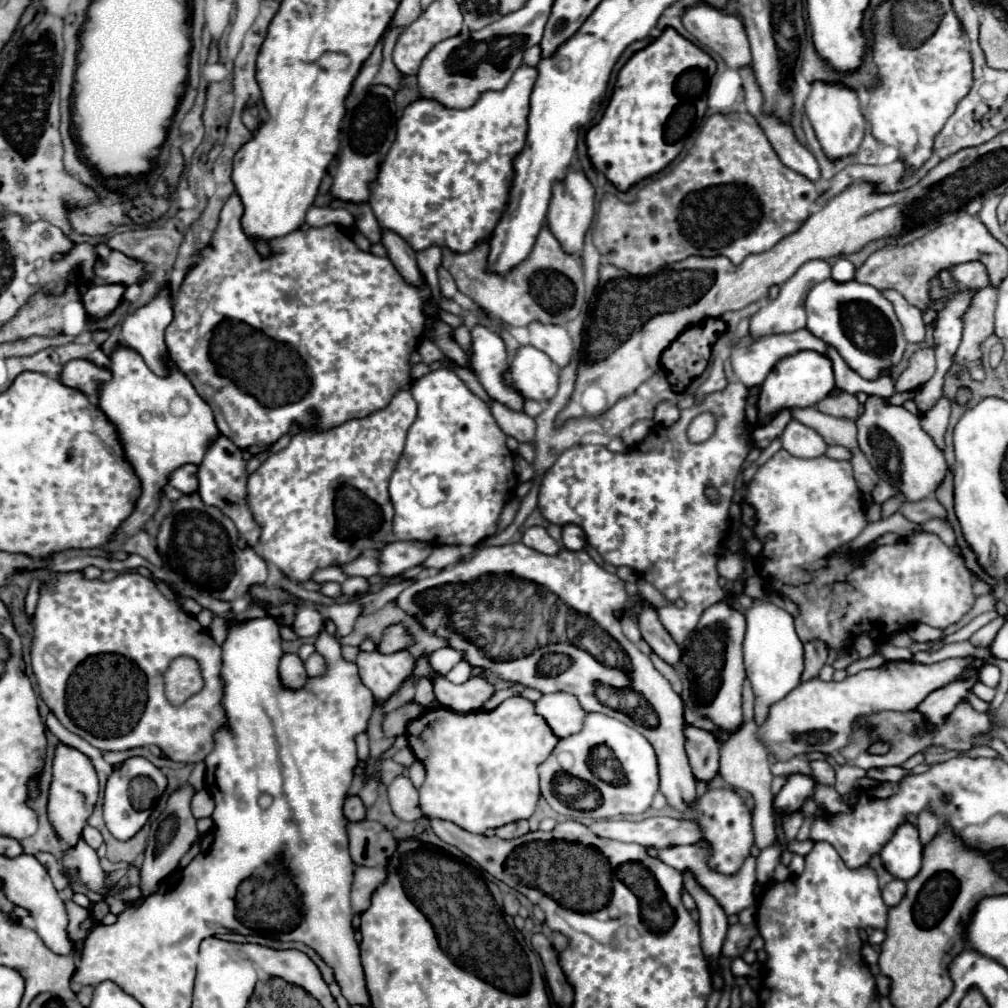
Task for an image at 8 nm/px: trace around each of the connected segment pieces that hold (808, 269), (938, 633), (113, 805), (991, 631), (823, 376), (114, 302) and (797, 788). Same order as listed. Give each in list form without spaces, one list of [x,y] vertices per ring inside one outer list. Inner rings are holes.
[[[807,261],[807,265],[803,265],[787,283],[781,285],[779,297],[769,301],[767,307],[759,309],[753,317],[751,317],[751,325],[749,325],[749,335],[753,339],[761,339],[763,335],[783,335],[783,333],[795,333],[799,329],[805,327],[807,321],[807,313],[803,311],[803,299],[807,297],[807,291],[811,291],[811,283],[821,283],[823,279],[831,277],[831,267],[827,261]]]
[[[921,623],[921,625],[915,625],[913,629],[909,629],[909,635],[915,641],[919,641],[919,643],[923,643],[923,641],[935,641],[935,639],[943,637],[943,629],[933,629],[933,627]]]
[[[131,757],[131,759],[123,761],[119,767],[113,769],[113,773],[109,775],[107,785],[105,785],[103,817],[105,817],[105,825],[107,825],[107,829],[111,831],[111,835],[117,837],[117,839],[121,839],[121,841],[131,839],[131,837],[145,825],[145,821],[149,819],[149,813],[151,813],[149,809],[145,809],[145,811],[133,809],[131,799],[129,799],[129,783],[131,783],[133,777],[139,777],[139,775],[145,775],[145,777],[149,777],[151,781],[154,781],[160,794],[165,791],[168,784],[167,777],[161,773],[161,769],[157,769],[157,767],[155,767],[151,761],[147,761],[145,757]]]
[[[1003,617],[993,619],[993,621],[991,621],[991,623],[987,623],[985,627],[981,627],[977,633],[973,633],[971,643],[973,643],[975,647],[987,647],[987,645],[991,645],[993,637],[997,635],[997,631],[1001,629],[1001,625],[1003,625],[1005,621],[1007,621],[1007,619],[1003,619]]]
[[[799,351],[797,355],[779,361],[777,367],[763,381],[759,389],[759,399],[757,399],[759,421],[765,417],[773,419],[783,409],[813,407],[821,399],[825,399],[833,389],[835,389],[835,381],[833,381],[831,361],[815,351]]]
[[[91,285],[83,295],[81,301],[85,305],[85,311],[91,319],[105,319],[109,317],[117,305],[121,303],[125,293],[123,285]]]
[[[791,775],[785,783],[785,787],[775,795],[775,809],[777,813],[785,813],[785,811],[797,811],[803,807],[803,803],[807,799],[813,797],[815,791],[815,779],[811,775]]]

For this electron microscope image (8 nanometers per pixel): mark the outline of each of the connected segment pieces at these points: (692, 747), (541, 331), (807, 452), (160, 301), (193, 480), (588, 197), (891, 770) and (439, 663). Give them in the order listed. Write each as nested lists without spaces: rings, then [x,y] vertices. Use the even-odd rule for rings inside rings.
[[[685,725],[685,749],[689,765],[697,781],[709,783],[719,773],[719,743],[717,739],[703,729]]]
[[[531,323],[529,335],[531,335],[531,345],[547,353],[559,369],[567,367],[567,363],[573,357],[573,339],[565,327]]]
[[[791,421],[785,427],[781,441],[783,441],[783,449],[787,449],[791,455],[803,457],[803,459],[821,457],[827,451],[827,443],[823,443],[823,437],[799,421]]]
[[[163,289],[149,305],[137,309],[133,315],[129,315],[123,321],[123,329],[121,329],[121,341],[139,351],[139,355],[143,357],[143,361],[151,367],[151,371],[155,371],[157,375],[169,375],[169,355],[167,355],[167,347],[165,347],[165,329],[171,325],[173,319],[173,309],[171,309],[171,293],[169,289]]]
[[[183,465],[173,471],[169,477],[169,485],[185,495],[193,495],[197,491],[197,465]]]
[[[571,171],[565,177],[565,181],[557,183],[553,189],[553,199],[549,205],[551,213],[547,215],[547,225],[549,231],[555,235],[555,239],[561,243],[563,251],[567,251],[569,255],[581,255],[583,251],[583,239],[595,215],[593,203],[595,203],[595,191],[581,171]]]
[[[885,767],[885,769],[869,769],[867,777],[875,779],[875,781],[891,781],[891,783],[899,783],[909,771],[901,769],[901,767]]]
[[[443,647],[439,651],[433,651],[429,663],[431,663],[431,667],[433,667],[435,673],[447,675],[461,659],[463,659],[463,653],[461,651],[455,651],[453,647]]]

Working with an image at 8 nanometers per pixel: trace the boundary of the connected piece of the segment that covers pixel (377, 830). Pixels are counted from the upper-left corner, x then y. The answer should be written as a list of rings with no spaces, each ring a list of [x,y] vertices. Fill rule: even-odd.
[[[359,821],[347,825],[349,853],[359,867],[387,867],[395,853],[397,839],[393,833],[377,821]]]

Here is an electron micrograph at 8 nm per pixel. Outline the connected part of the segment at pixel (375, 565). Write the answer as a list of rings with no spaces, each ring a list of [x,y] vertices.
[[[361,555],[353,563],[343,567],[343,573],[349,577],[371,577],[379,571],[379,559],[375,555]]]

